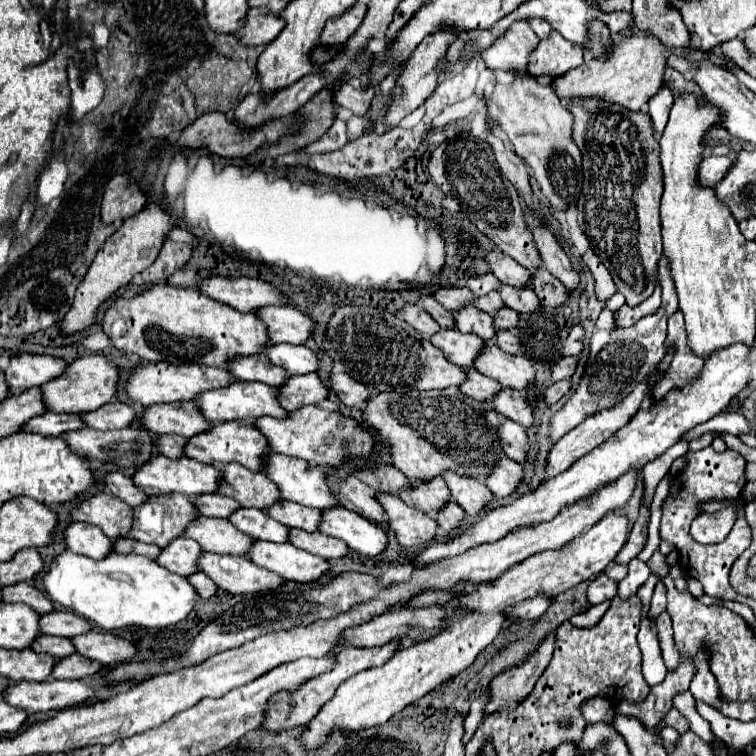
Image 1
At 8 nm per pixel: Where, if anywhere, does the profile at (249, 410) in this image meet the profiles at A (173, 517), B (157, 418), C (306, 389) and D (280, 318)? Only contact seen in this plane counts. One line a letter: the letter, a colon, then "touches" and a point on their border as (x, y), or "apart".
A: apart
B: touches (203, 412)
C: touches (280, 403)
D: apart

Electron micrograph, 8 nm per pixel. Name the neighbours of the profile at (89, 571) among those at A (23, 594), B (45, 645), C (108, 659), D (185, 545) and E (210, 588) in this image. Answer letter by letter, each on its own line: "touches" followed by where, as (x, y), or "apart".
A: touches (50, 599)
B: apart
C: touches (102, 630)
D: touches (169, 570)
E: touches (193, 587)

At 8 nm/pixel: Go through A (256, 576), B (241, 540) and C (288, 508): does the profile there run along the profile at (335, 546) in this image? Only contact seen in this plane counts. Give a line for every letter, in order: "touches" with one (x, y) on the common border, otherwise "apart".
A: apart
B: apart
C: touches (304, 530)

